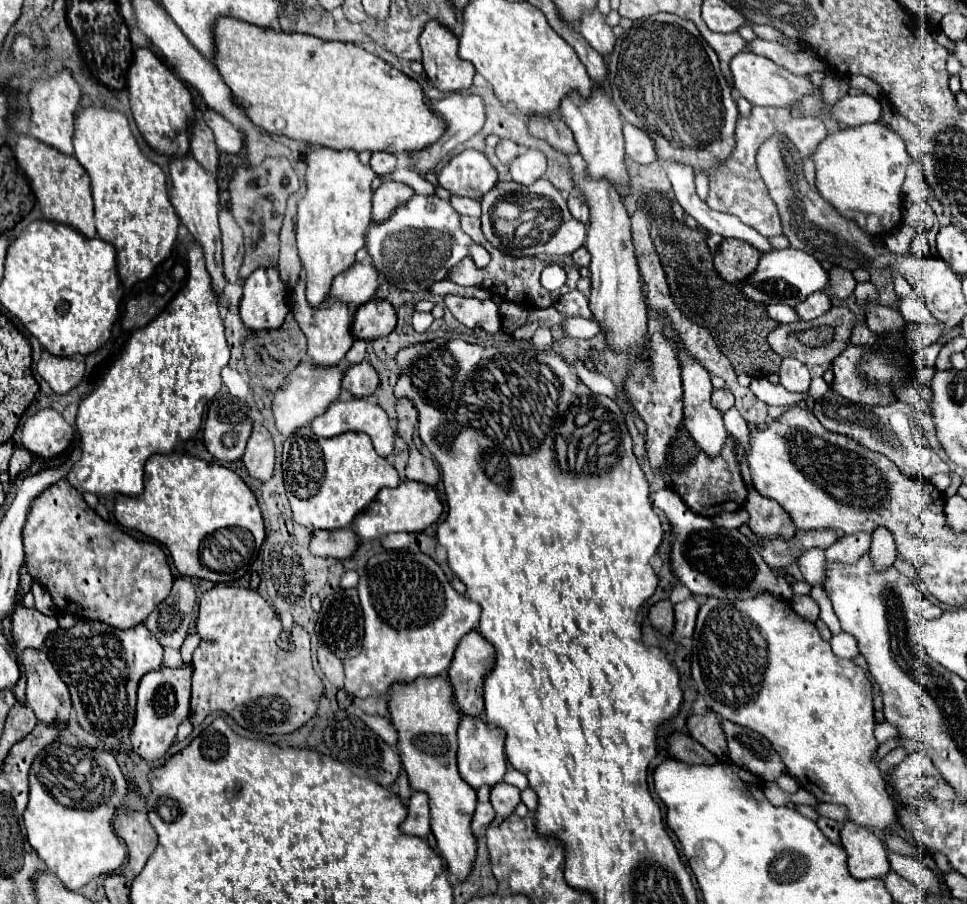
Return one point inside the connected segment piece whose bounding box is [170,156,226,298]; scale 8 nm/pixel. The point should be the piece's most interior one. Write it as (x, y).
(195, 195)

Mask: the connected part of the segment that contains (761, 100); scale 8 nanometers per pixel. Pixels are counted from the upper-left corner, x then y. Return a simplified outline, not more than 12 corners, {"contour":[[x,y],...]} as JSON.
{"contour":[[754,52],[732,58],[734,88],[754,106],[822,96],[810,76]]}

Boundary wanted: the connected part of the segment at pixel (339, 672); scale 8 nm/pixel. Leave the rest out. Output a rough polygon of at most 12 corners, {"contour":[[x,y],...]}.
{"contour":[[318,646],[318,664],[326,678],[344,686],[342,660]]}

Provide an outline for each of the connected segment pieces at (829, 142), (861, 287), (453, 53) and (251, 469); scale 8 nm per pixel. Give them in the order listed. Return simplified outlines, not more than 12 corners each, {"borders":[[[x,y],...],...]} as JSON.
{"borders":[[[874,122],[828,134],[820,196],[872,236],[900,226],[912,160]],[[858,282],[854,296],[862,308],[866,300],[878,302],[872,282]],[[434,20],[418,38],[424,70],[442,92],[472,86],[458,38]],[[254,424],[242,462],[252,478],[272,478],[274,442]]]}

